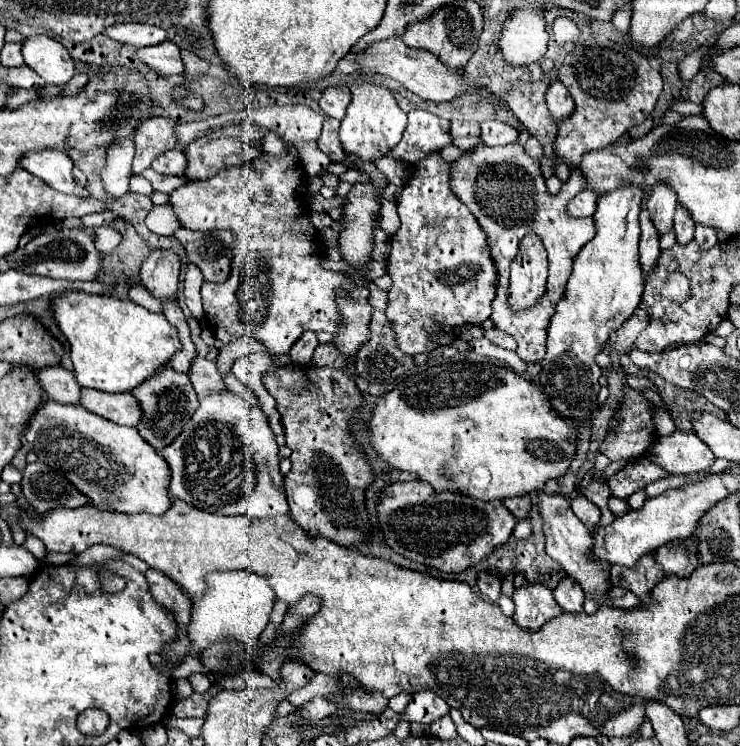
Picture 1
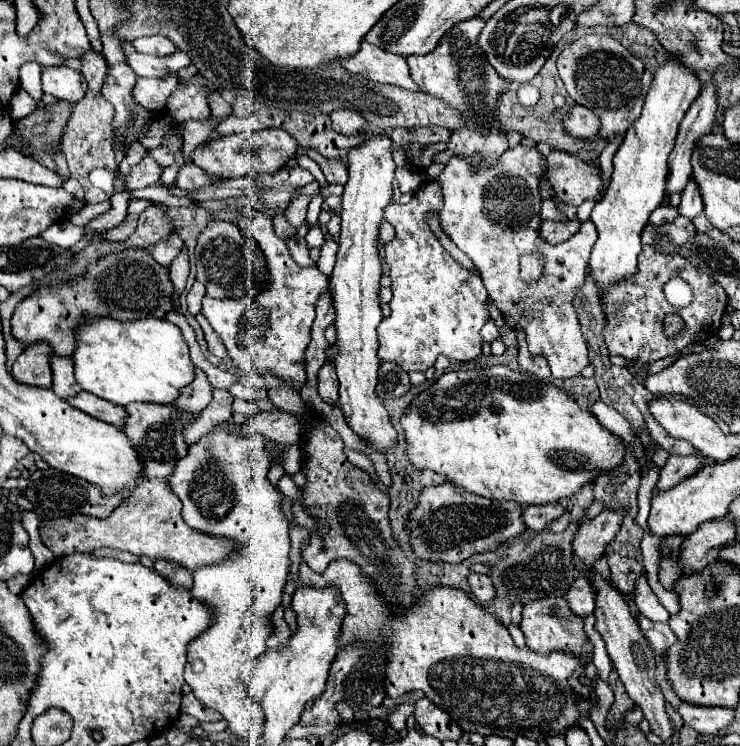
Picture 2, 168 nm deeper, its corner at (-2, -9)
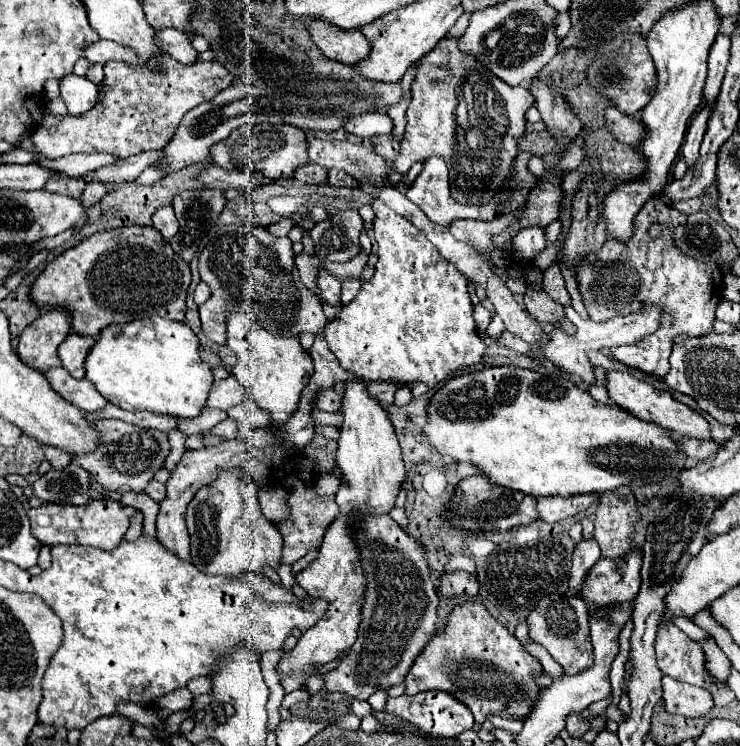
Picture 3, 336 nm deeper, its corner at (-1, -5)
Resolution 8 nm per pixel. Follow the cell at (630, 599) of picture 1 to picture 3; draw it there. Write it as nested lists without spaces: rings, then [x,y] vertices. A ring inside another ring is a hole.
[[[663,623],[655,639],[657,665],[663,675],[669,675],[677,681],[685,681],[703,689],[713,685],[711,675],[705,667],[705,653],[699,643],[691,641],[679,627]]]

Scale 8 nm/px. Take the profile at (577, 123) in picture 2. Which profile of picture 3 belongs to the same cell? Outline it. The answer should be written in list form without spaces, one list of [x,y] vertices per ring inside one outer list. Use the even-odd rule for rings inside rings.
[[[609,107],[605,113],[607,127],[615,135],[617,141],[623,141],[627,145],[641,145],[645,137],[645,125],[633,117],[627,117],[625,113],[619,113],[617,107]]]

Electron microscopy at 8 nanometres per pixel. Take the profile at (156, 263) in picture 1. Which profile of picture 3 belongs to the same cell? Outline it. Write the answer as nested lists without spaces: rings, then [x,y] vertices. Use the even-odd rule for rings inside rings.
[[[171,205],[159,207],[159,209],[153,213],[153,227],[159,229],[167,241],[169,241],[171,237],[175,237],[177,229],[179,229],[179,223],[177,223],[177,217],[175,217]]]

